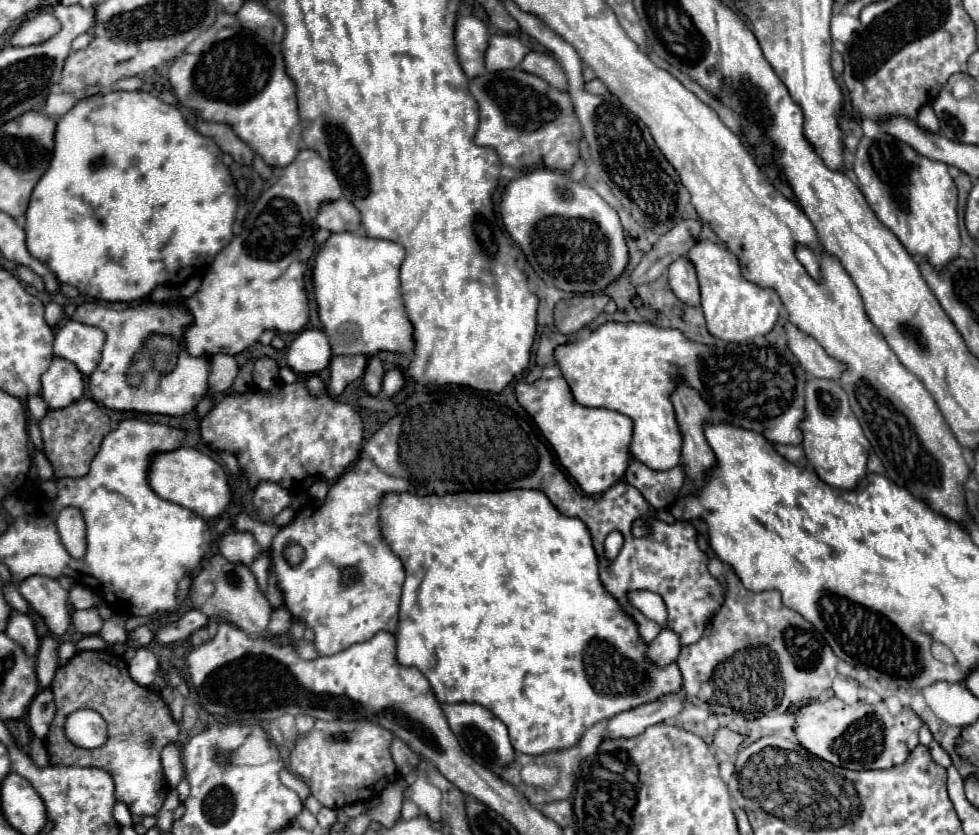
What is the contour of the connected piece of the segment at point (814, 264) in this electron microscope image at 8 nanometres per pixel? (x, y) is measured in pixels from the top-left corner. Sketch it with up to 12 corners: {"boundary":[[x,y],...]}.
{"boundary":[[799,246],[797,258],[813,278],[819,278],[819,260],[809,248]]}

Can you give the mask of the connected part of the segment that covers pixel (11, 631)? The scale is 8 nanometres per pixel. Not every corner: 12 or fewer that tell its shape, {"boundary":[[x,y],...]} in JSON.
{"boundary":[[11,610],[5,634],[35,654],[39,648],[29,614]]}

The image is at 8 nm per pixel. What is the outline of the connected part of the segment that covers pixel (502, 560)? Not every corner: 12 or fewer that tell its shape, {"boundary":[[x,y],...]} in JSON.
{"boundary":[[539,490],[387,492],[397,662],[517,752],[679,692]]}

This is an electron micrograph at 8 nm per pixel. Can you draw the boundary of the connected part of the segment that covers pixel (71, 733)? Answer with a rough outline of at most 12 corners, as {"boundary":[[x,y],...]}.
{"boundary":[[95,710],[67,716],[67,738],[79,748],[99,748],[107,722]]}

